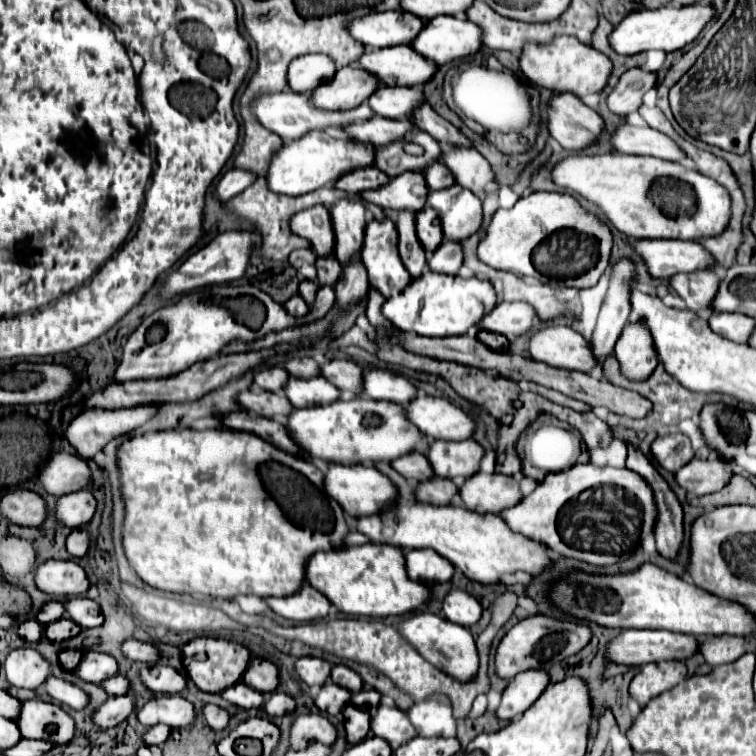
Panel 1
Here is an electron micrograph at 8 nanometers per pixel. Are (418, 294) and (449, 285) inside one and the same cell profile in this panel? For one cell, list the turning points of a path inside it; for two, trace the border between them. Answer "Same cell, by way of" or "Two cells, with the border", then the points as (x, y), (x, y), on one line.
Same cell, by way of (441, 290)

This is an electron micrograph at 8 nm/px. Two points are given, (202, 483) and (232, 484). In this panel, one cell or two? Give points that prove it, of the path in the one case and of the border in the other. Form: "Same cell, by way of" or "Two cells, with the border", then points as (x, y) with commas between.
Same cell, by way of (216, 490)

